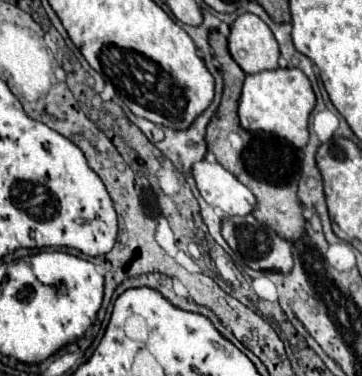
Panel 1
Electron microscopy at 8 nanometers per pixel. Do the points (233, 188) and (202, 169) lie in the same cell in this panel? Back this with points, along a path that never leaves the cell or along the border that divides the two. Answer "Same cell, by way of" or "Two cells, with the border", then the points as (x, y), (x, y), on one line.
Same cell, by way of (218, 180)

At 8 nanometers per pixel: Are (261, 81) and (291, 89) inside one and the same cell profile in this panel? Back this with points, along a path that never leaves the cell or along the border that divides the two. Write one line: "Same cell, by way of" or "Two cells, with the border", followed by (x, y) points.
Same cell, by way of (274, 87)

